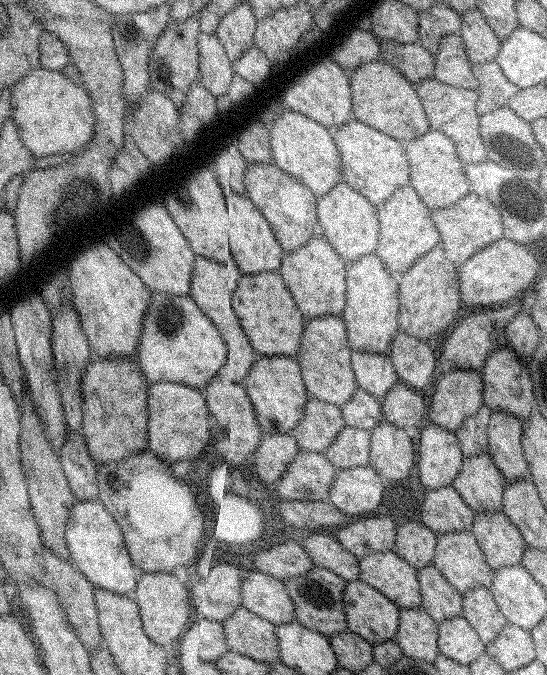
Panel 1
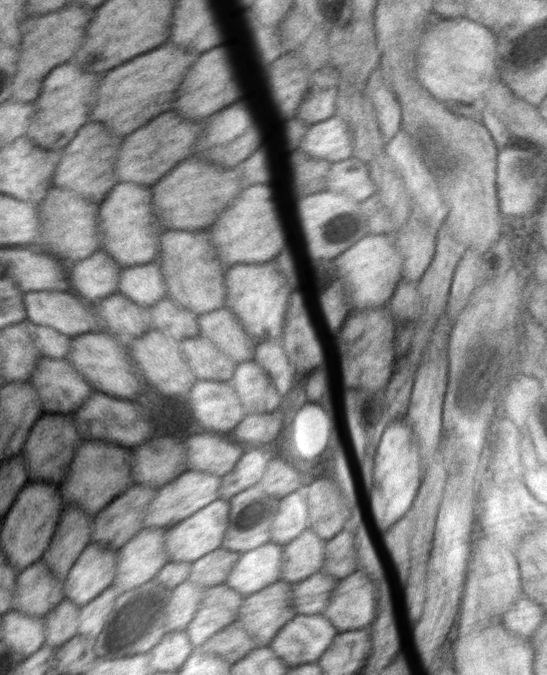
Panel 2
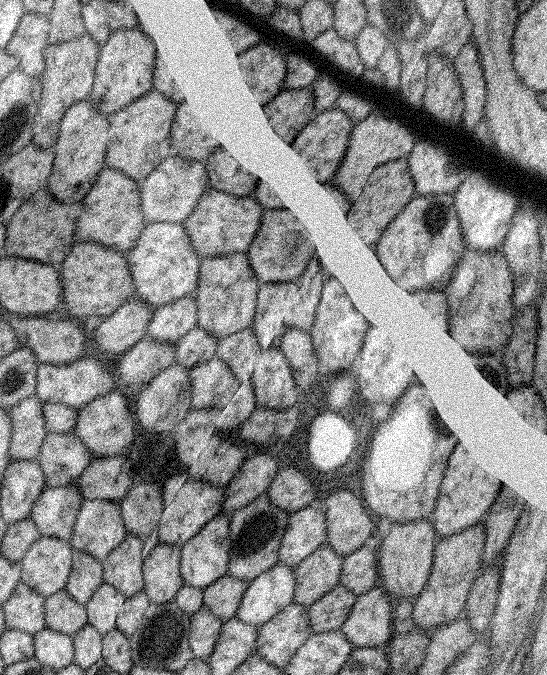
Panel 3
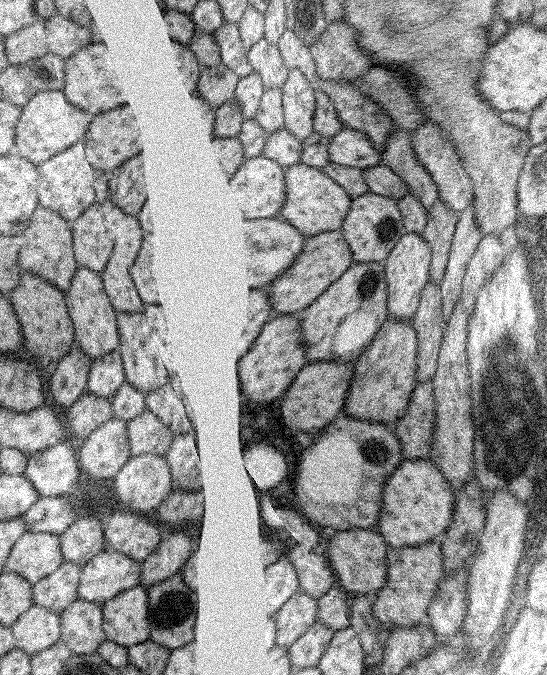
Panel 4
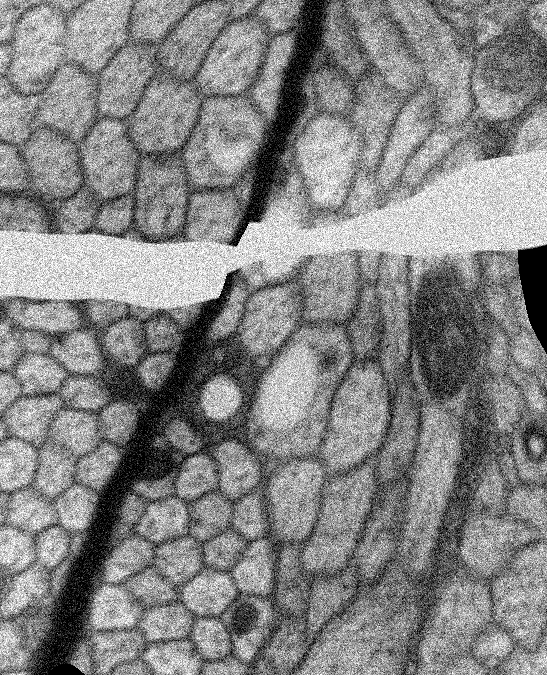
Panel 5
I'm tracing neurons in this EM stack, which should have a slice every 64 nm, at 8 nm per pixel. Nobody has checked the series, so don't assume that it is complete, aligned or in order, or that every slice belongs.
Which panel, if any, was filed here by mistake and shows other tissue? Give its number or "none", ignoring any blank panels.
none

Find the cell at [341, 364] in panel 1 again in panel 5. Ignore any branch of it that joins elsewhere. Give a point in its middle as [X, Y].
[162, 193]

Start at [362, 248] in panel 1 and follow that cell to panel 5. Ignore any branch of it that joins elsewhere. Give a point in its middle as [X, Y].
[123, 82]

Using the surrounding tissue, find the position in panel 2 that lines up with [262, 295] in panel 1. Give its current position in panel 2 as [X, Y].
[260, 207]

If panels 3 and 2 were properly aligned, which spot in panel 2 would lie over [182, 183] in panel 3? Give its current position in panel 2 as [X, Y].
[172, 142]

